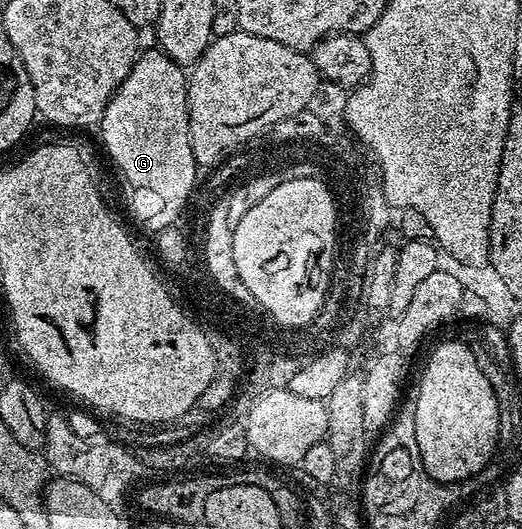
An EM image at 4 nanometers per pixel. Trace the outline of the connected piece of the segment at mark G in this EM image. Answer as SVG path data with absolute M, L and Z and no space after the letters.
M143 52L130 69L124 83L120 83L120 87L104 107L100 130L102 129L102 145L114 164L113 172L126 177L126 193L130 193L130 205L134 205L134 214L138 221L146 221L150 229L158 229L158 225L166 225L166 221L170 221L170 217L178 213L182 201L186 201L186 193L190 193L190 177L200 174L200 166L190 165L190 160L195 156L189 143L187 70L165 53L153 52Z

